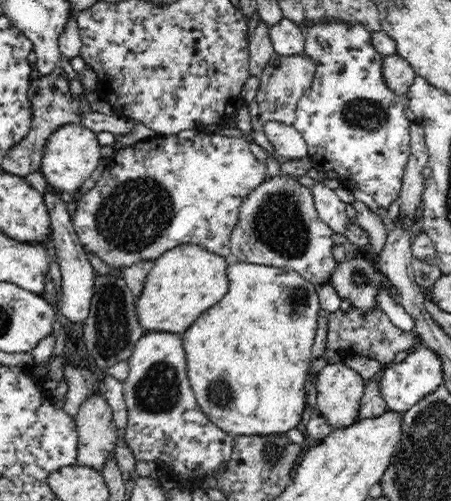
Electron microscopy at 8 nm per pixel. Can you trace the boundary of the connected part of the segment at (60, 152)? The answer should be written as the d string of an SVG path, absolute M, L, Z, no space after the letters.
M77 123L64 124L50 135L45 144L39 171L45 176L50 190L76 196L80 187L94 173L101 161L101 145L95 132Z

